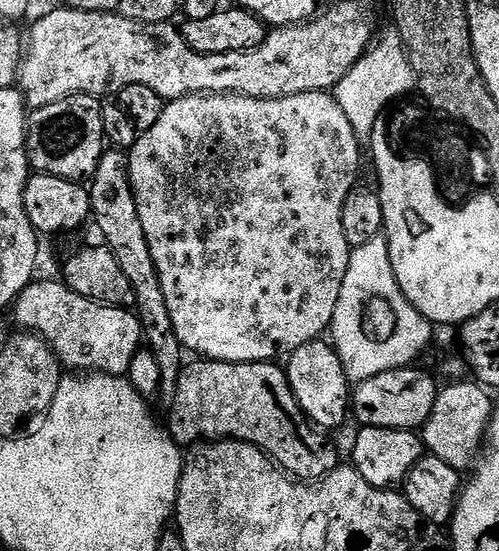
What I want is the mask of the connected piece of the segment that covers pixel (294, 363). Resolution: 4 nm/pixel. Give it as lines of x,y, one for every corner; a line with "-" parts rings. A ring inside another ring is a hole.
314,341
295,349
287,359
287,374
297,404
301,406
310,424
318,428
341,427
345,418
350,418
351,384
336,350
328,342

